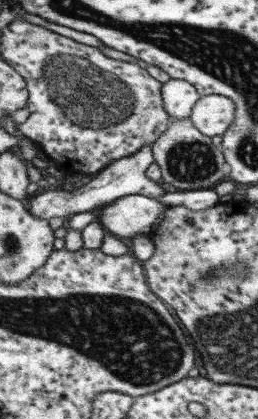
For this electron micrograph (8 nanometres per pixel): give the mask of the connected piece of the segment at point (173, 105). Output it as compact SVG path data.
M170 78L161 87L163 106L171 121L189 118L192 108L201 96L191 83L183 79Z

